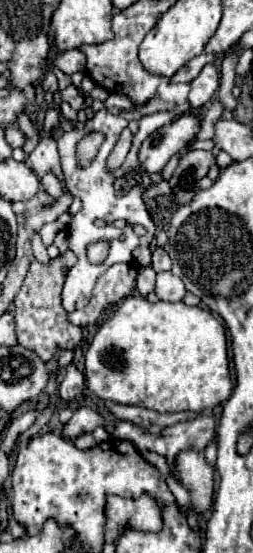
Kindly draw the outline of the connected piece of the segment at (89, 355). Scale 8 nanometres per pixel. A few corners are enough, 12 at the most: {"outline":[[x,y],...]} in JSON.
{"outline":[[134,295],[94,335],[102,401],[203,412],[232,393],[224,325]]}

